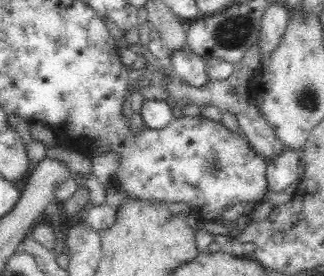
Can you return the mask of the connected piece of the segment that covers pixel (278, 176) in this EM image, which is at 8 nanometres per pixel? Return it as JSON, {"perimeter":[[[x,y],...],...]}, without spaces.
{"perimeter":[[[289,148],[283,149],[274,159],[266,162],[266,179],[267,191],[283,192],[287,190],[292,184],[297,184],[298,174],[300,172],[299,158],[301,151],[293,151]]]}

